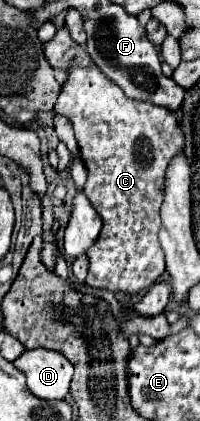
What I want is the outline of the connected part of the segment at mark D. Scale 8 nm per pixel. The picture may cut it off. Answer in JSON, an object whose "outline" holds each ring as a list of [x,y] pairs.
{"outline":[[[30,349],[24,351],[16,361],[18,367],[26,375],[28,389],[38,399],[64,399],[70,381],[74,375],[72,363],[58,351],[50,349]]]}

